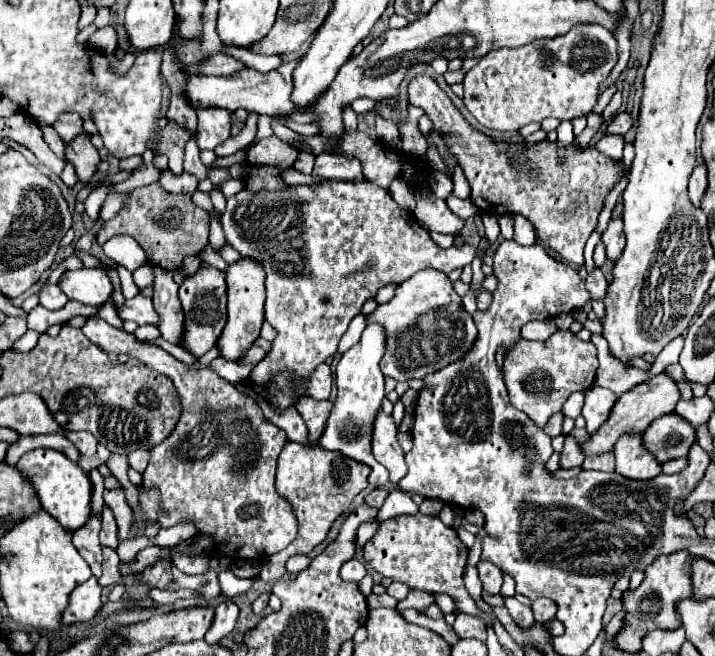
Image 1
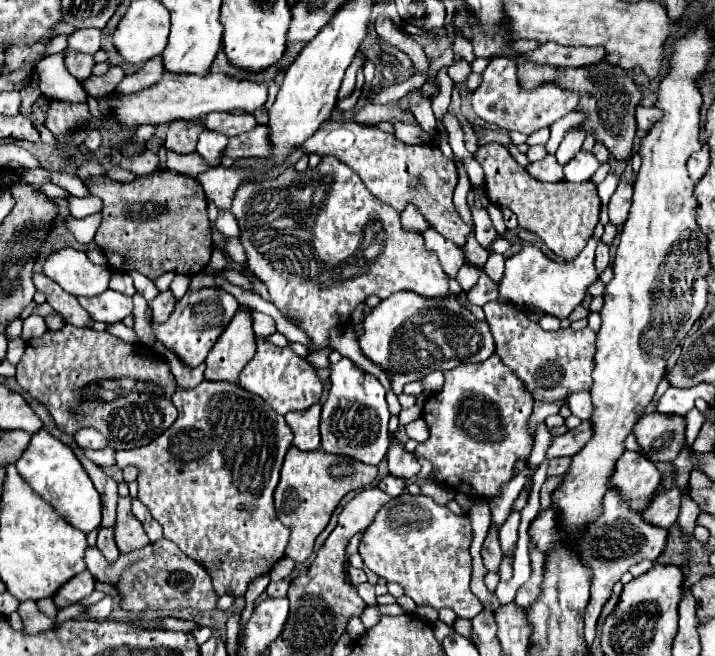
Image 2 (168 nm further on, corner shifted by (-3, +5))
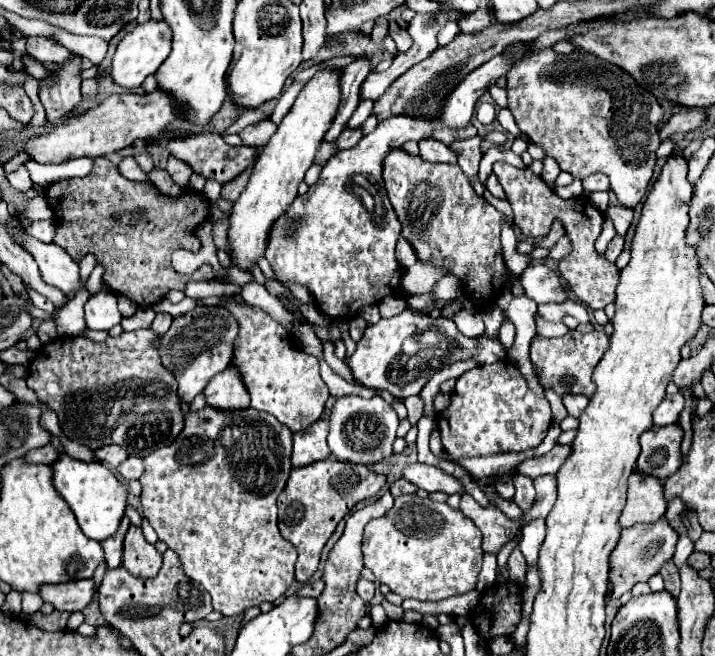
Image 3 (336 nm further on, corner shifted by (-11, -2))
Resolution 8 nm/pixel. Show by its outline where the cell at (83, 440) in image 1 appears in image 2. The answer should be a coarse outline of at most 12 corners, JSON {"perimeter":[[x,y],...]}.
{"perimeter":[[82,428],[74,440],[80,448],[108,446],[94,428]]}

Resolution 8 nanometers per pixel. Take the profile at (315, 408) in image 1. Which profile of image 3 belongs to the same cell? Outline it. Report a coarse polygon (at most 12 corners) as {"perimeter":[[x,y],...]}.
{"perimeter":[[328,421],[294,433],[292,465],[330,457]]}

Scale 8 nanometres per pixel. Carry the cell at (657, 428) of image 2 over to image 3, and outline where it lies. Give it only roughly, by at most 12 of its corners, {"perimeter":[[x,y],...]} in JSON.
{"perimeter":[[680,425],[640,435],[636,469],[668,479],[682,465]]}

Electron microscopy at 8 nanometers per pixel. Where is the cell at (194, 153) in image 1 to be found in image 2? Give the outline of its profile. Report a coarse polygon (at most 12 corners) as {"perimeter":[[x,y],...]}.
{"perimeter":[[170,122],[164,148],[176,154],[196,150],[202,126]]}

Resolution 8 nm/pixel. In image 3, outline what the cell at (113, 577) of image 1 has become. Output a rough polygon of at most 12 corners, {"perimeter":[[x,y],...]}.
{"perimeter":[[124,517],[116,535],[102,541],[108,567],[122,565],[122,543],[128,531]]}

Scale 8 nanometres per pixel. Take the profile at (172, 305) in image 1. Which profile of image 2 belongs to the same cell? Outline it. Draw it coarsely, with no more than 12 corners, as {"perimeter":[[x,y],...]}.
{"perimeter":[[170,290],[150,302],[152,320],[168,320],[176,300]]}

